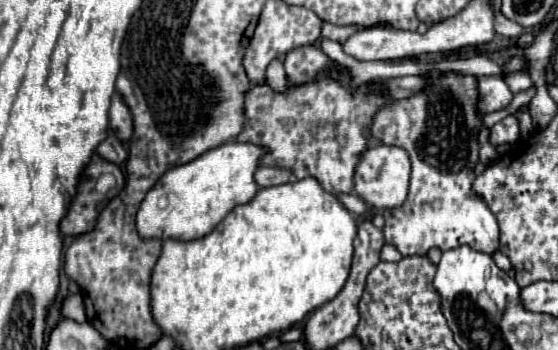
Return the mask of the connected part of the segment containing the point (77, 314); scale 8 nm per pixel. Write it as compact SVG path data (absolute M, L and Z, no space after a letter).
M80 292L68 294L68 296L62 300L60 314L66 316L66 318L72 318L72 320L76 320L76 322L86 322L86 310L84 310L84 302L82 302Z

